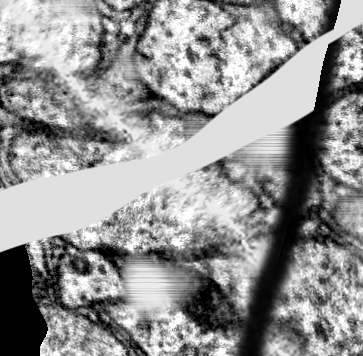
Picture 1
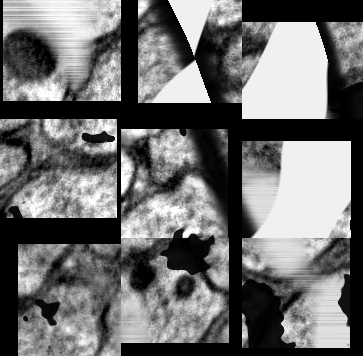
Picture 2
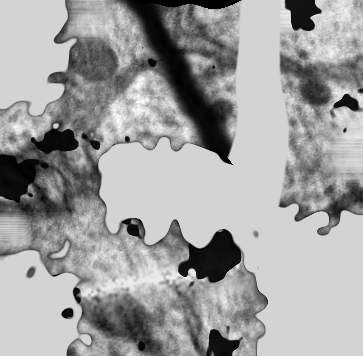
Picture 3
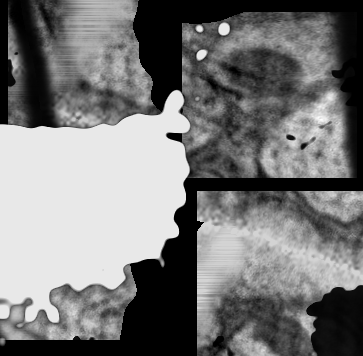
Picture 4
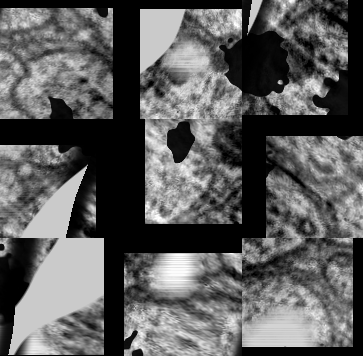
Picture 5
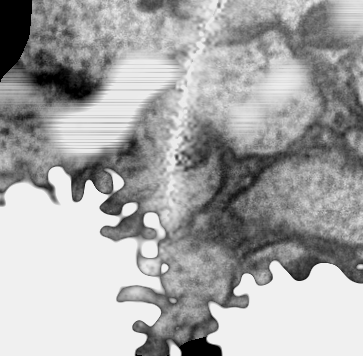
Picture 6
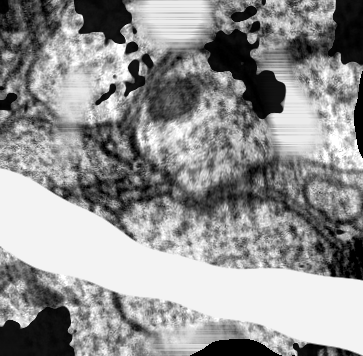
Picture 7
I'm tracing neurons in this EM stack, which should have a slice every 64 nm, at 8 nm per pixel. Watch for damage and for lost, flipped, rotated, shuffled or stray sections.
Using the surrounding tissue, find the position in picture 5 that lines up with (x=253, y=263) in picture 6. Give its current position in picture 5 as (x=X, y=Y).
(x=3, y=62)

